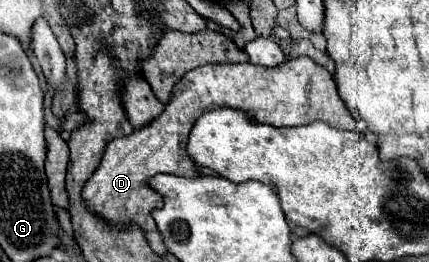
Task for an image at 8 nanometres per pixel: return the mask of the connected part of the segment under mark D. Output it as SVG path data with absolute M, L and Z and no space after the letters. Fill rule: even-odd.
M297 57L279 67L259 67L253 63L237 65L203 65L177 81L171 101L163 113L151 123L135 129L127 137L107 143L103 159L87 185L83 187L83 199L99 217L107 217L113 225L123 221L135 221L141 229L157 229L151 219L151 209L163 207L163 197L147 185L147 181L159 173L197 177L199 167L187 153L187 135L197 117L205 111L229 107L249 113L255 121L273 127L295 127L311 121L327 121L339 129L357 131L357 121L349 115L347 105L337 93L337 85L331 73L313 63L309 57Z

